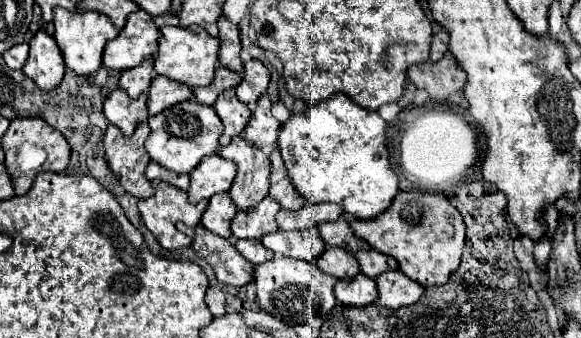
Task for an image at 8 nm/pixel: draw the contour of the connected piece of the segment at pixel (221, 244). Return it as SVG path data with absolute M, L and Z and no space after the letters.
M178 223L178 229L192 237L194 251L202 259L206 259L220 283L242 287L254 281L254 265L246 261L228 239L214 235L202 225L188 227L184 223Z

